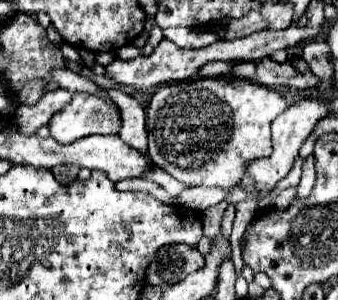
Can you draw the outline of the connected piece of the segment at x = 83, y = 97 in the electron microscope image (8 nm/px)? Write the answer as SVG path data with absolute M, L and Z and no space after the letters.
M75 93L73 95L73 101L61 109L59 113L55 113L49 121L49 129L51 129L51 137L59 143L73 143L81 137L87 137L87 135L95 135L95 133L101 133L101 135L113 135L119 131L119 115L115 111L115 107L111 105L111 101L103 101L99 95L87 95L87 93Z

